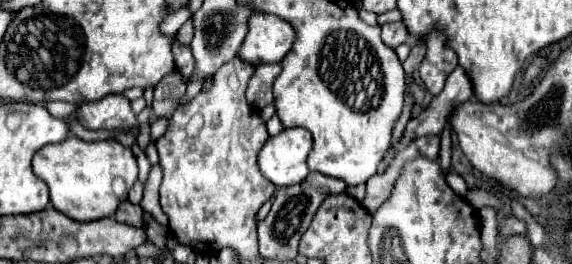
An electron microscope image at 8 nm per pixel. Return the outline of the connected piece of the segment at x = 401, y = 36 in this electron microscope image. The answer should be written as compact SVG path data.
M392 22L392 24L384 24L382 26L382 40L384 44L388 44L390 48L400 46L402 42L406 42L410 38L408 28L402 22Z

